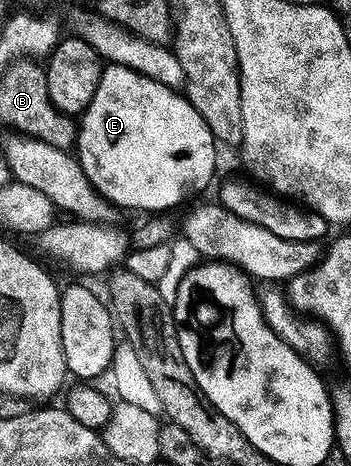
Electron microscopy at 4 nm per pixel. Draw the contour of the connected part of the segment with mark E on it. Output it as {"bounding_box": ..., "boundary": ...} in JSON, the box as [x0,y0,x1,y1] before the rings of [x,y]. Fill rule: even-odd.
{"bounding_box":[77,65,215,213],"boundary":[[[107,65],[103,68],[103,75],[97,85],[97,93],[93,93],[93,101],[87,106],[87,110],[81,116],[81,122],[77,127],[77,158],[85,177],[95,187],[96,191],[109,203],[114,203],[116,208],[132,207],[133,210],[151,211],[147,213],[163,213],[166,207],[175,207],[186,195],[191,195],[194,191],[203,191],[211,183],[211,178],[215,175],[215,135],[212,124],[203,118],[200,108],[194,107],[186,97],[186,94],[178,90],[161,85],[153,81],[147,75],[142,75],[140,71],[134,71],[128,67],[117,67]]]}

